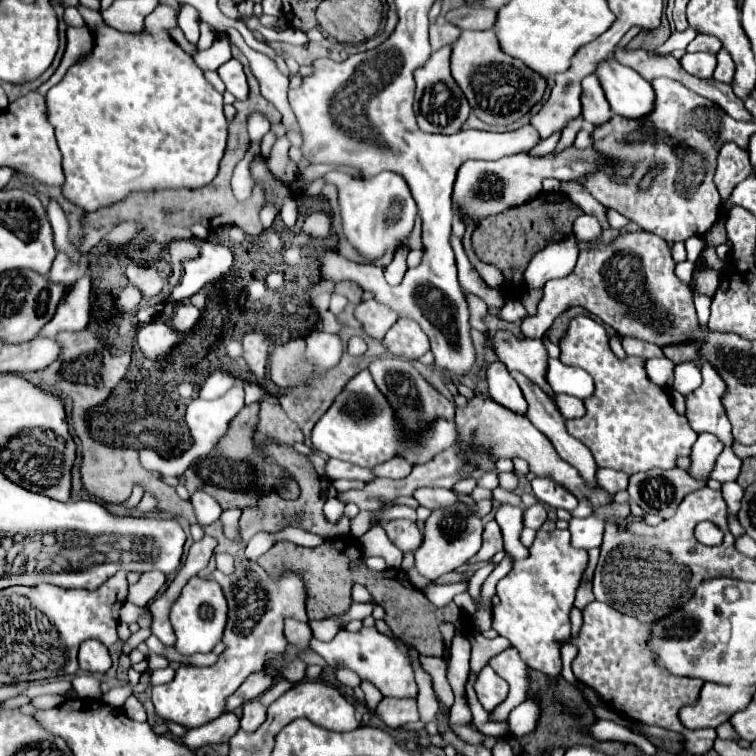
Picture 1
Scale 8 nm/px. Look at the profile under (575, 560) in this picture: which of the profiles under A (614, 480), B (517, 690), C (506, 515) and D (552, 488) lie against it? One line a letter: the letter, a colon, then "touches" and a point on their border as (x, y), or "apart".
A: apart
B: touches (521, 657)
C: touches (523, 557)
D: apart

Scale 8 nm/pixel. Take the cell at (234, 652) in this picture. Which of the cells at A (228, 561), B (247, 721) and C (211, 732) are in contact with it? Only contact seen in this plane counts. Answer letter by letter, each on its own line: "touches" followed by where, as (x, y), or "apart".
A: touches (225, 573)
B: apart
C: touches (207, 722)

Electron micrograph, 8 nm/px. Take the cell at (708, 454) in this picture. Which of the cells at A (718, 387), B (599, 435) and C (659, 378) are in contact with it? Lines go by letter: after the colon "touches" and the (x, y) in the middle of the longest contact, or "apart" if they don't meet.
A: touches (714, 435)
B: touches (692, 445)
C: apart

